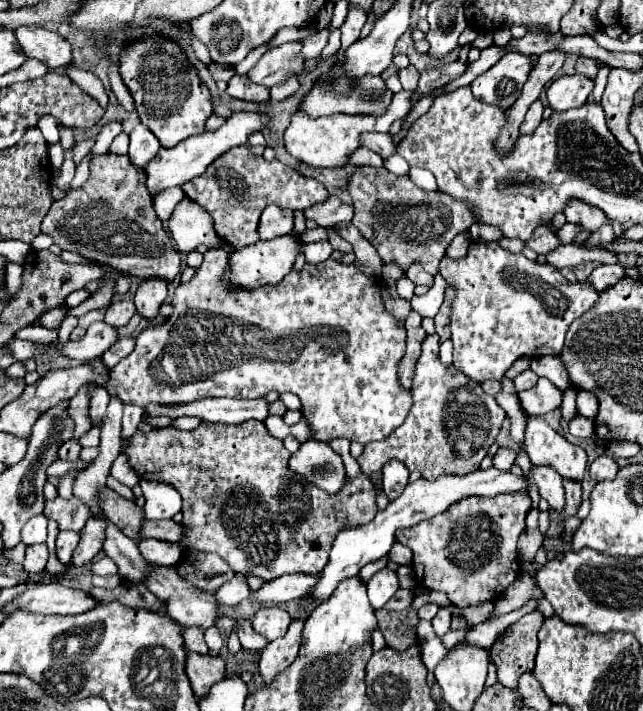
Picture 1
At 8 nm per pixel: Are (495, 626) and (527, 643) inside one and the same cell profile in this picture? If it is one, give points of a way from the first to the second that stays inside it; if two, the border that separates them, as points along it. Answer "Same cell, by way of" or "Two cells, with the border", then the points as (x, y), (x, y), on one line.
Two cells, with the border (492, 648), (495, 640), (500, 639), (500, 635), (504, 635), (504, 631), (508, 631), (512, 623), (519, 621), (519, 618), (536, 610)

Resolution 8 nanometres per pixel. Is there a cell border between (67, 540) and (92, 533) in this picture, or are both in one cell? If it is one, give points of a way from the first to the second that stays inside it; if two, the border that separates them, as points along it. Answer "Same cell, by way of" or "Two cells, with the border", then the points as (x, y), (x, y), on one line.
Two cells, with the border (72, 566), (72, 557), (74, 551), (76, 550), (76, 547), (78, 546), (78, 543), (80, 542), (80, 532)

